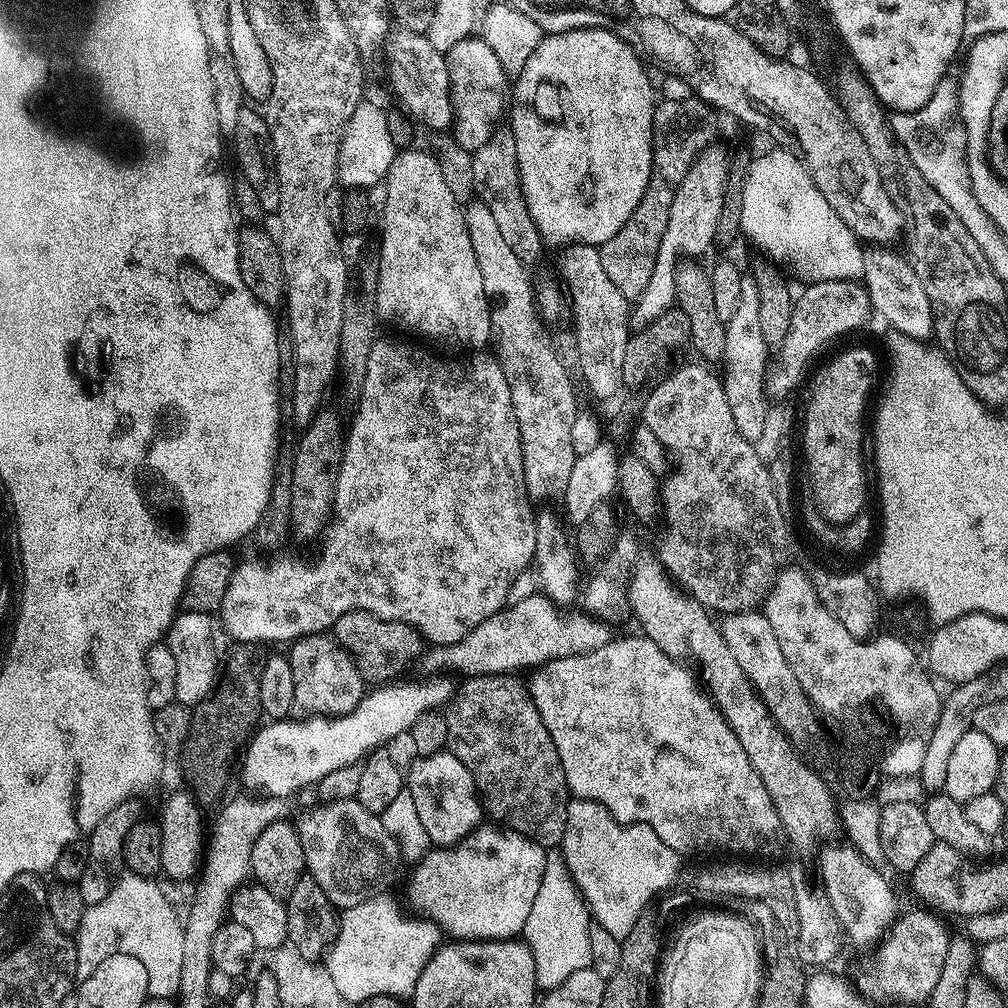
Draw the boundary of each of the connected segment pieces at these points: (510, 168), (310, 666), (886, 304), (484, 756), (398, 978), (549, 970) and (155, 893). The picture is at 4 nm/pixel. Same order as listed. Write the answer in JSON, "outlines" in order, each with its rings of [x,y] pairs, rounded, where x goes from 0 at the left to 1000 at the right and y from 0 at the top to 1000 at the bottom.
{"outlines":[[[[494,129],[477,147],[467,152],[466,159],[471,197],[478,199],[482,208],[486,208],[486,213],[491,217],[500,239],[506,243],[506,248],[510,248],[517,261],[521,264],[534,261],[542,245],[542,239],[537,234],[530,216],[526,216],[526,208],[522,204],[510,133],[506,129]]],[[[325,629],[300,631],[289,640],[290,647],[285,648],[288,665],[292,665],[292,703],[295,707],[307,710],[341,710],[355,700],[363,686],[361,670],[355,665],[352,655],[341,646],[339,640],[331,637]]],[[[865,248],[857,255],[857,273],[855,281],[861,289],[865,301],[865,309],[874,313],[885,324],[886,330],[902,333],[904,337],[914,339],[924,338],[927,333],[925,323],[925,301],[919,296],[919,288],[915,288],[915,280],[911,272],[900,260],[892,262],[881,254],[876,254],[876,249]]],[[[504,669],[475,671],[463,674],[457,685],[455,682],[454,689],[442,706],[443,745],[449,746],[454,756],[458,756],[462,764],[466,764],[480,805],[485,811],[492,813],[489,814],[493,818],[526,831],[541,843],[548,843],[555,838],[562,823],[562,804],[565,793],[562,768],[558,764],[554,744],[542,720],[536,715],[536,709],[528,698],[527,691],[519,682],[514,683],[508,678],[508,675],[509,672]]],[[[378,887],[363,895],[355,895],[355,899],[350,901],[340,902],[335,913],[333,931],[323,945],[325,965],[339,990],[346,992],[350,998],[355,998],[363,990],[371,990],[371,986],[387,986],[394,990],[408,989],[423,954],[438,936],[436,919],[430,913],[413,909],[404,909],[389,887]]],[[[545,844],[540,851],[538,879],[534,879],[530,900],[526,902],[526,911],[522,911],[518,926],[519,936],[523,937],[530,950],[533,981],[558,978],[565,966],[573,966],[573,962],[586,957],[584,916],[584,903],[560,858],[559,849],[555,844]]],[[[128,864],[116,870],[109,883],[111,893],[115,893],[115,940],[111,944],[137,950],[145,959],[148,989],[165,992],[179,982],[184,927],[179,910],[155,875]]]]}

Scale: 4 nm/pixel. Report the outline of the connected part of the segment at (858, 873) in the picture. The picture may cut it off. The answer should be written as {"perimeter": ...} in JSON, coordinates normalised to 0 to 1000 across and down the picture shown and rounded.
{"perimeter":[[[840,835],[825,837],[813,845],[813,873],[817,882],[817,890],[823,895],[827,907],[831,911],[836,928],[841,929],[849,937],[866,937],[874,932],[878,923],[884,918],[891,908],[889,902],[889,891],[881,879],[880,873],[873,867],[874,862],[865,857],[854,847],[850,841],[846,841]]]}

